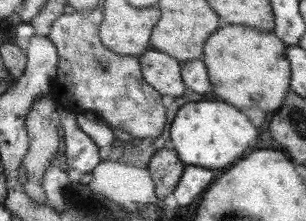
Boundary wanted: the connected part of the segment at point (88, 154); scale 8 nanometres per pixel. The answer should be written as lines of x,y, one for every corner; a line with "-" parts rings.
64,113
61,120
65,128
64,156
66,163
77,172
88,174
95,170
102,160
99,156
98,146
77,126
75,114

